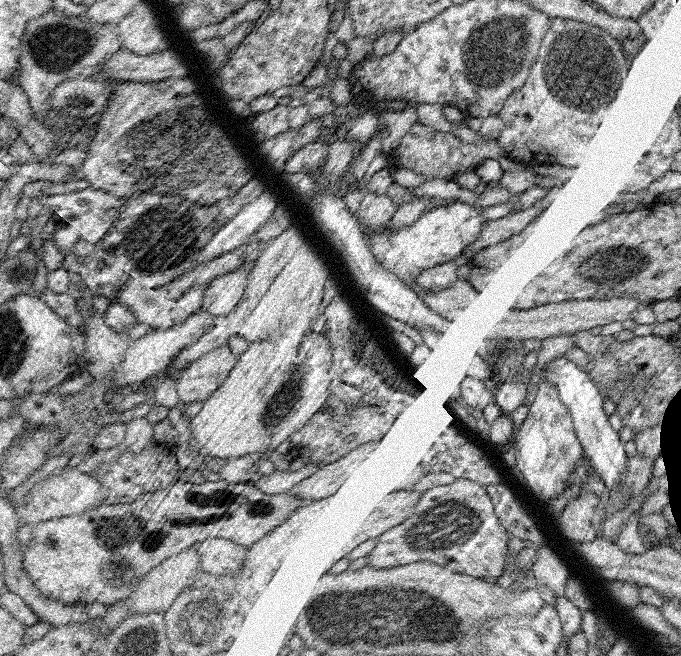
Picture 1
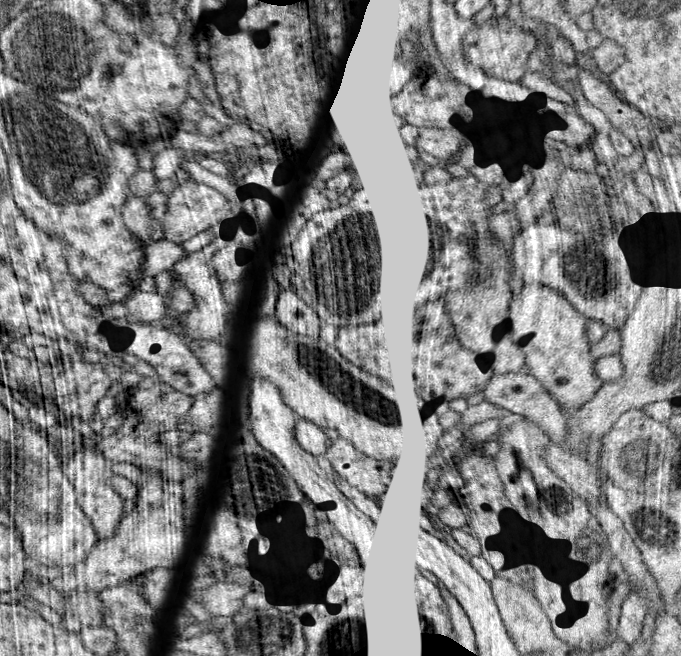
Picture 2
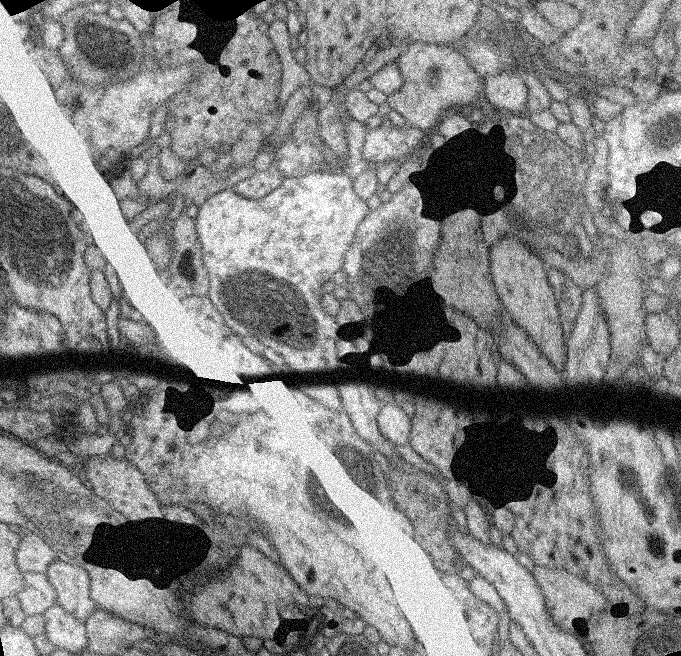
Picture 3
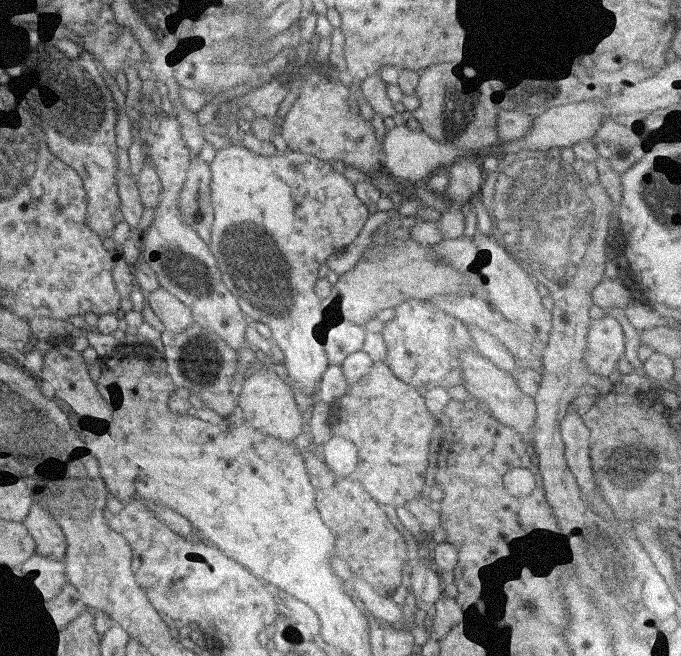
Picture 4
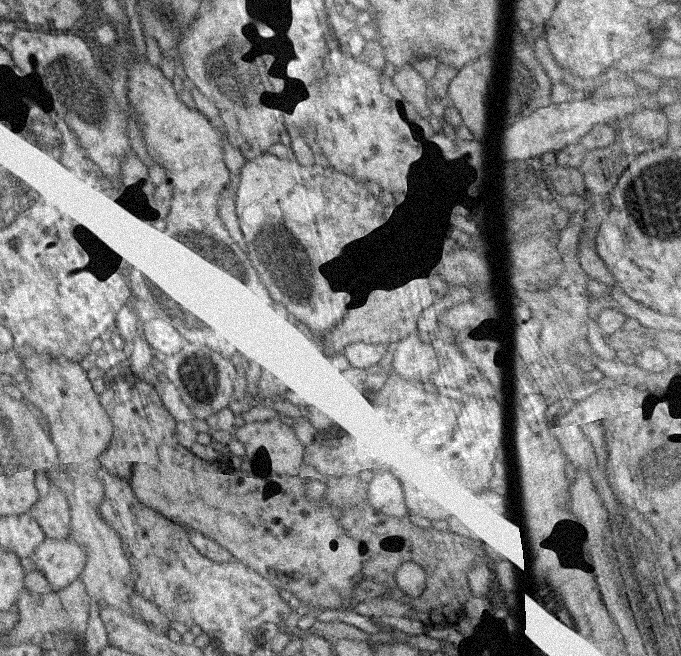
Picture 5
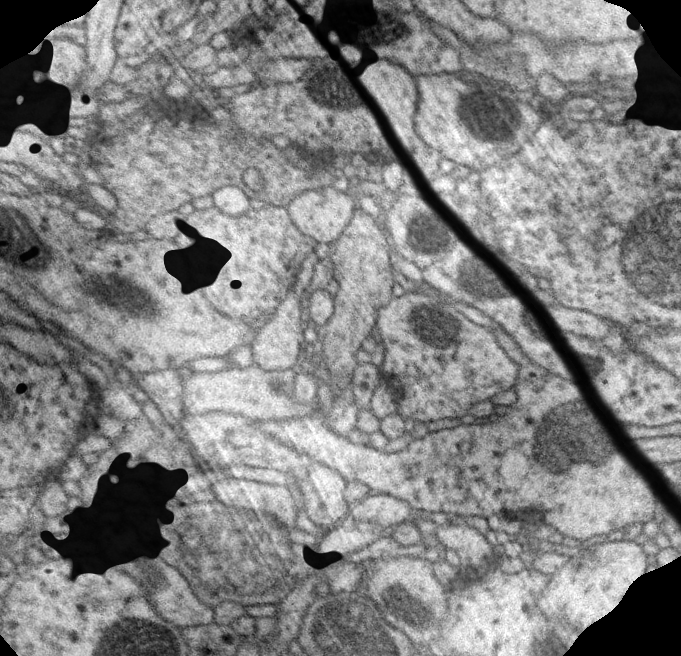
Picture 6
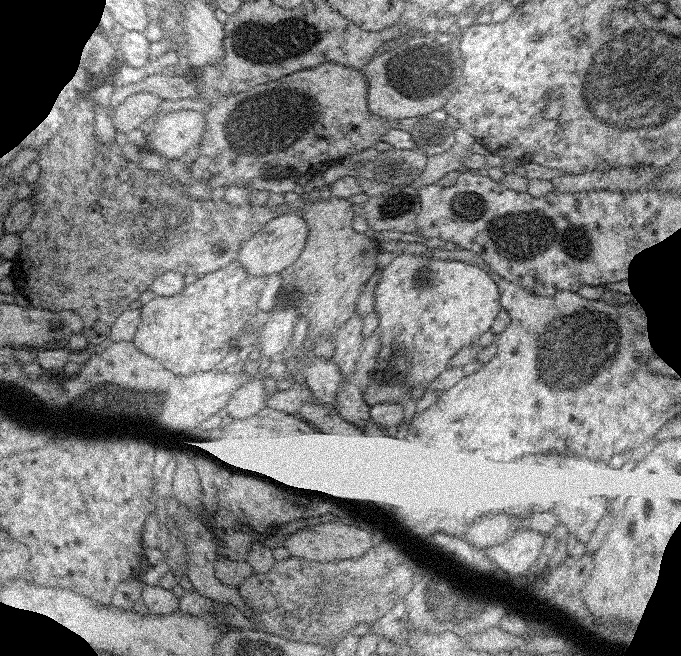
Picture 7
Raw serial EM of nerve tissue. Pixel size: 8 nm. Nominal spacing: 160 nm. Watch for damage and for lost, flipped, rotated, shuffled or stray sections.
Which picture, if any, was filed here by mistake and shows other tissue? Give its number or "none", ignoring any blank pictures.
none

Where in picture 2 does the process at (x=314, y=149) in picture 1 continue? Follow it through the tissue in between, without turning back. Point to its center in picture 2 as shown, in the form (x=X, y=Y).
(x=208, y=317)

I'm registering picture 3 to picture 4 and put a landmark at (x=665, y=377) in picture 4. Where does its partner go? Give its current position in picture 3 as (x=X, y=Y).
(x=672, y=338)

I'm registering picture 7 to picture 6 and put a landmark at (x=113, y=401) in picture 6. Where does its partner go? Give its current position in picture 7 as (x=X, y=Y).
(x=157, y=473)

